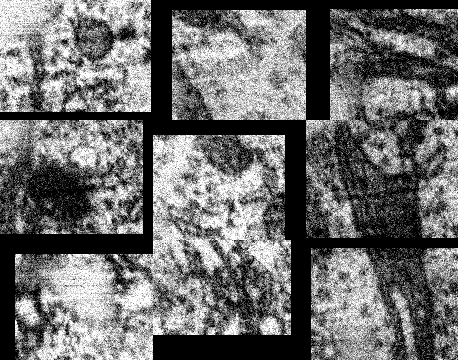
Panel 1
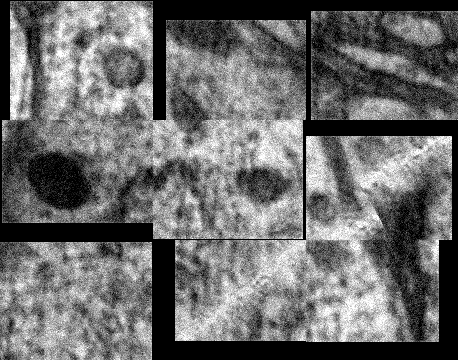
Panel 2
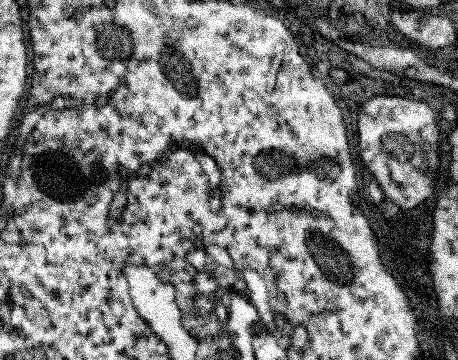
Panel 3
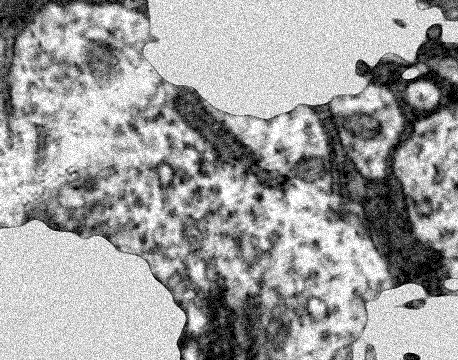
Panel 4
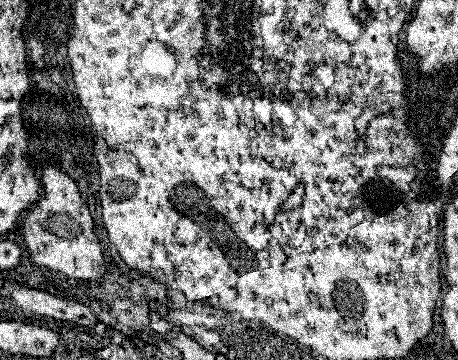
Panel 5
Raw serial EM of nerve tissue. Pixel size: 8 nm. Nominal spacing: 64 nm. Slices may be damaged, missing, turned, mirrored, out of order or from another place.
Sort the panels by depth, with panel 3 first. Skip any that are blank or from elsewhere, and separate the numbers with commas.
3, 2, 1, 5, 4

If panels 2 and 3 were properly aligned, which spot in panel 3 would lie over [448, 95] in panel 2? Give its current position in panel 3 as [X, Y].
[457, 92]

